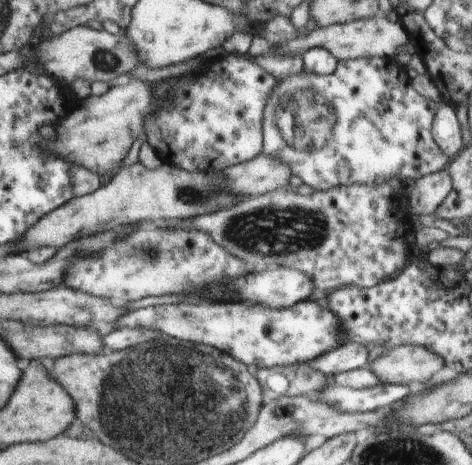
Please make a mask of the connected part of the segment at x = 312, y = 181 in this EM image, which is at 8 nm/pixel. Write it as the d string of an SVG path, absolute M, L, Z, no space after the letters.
M370 57L361 59L341 60L337 63L336 70L329 75L321 75L315 72L300 71L288 75L285 80L278 81L268 100L266 112L263 116L263 154L269 157L283 158L288 161L291 174L301 178L304 183L311 186L314 191L325 191L342 185L379 185L388 182L390 178L399 178L401 181L411 178L417 181L423 176L442 171L450 163L451 158L439 147L435 140L432 127L434 126L435 114L440 103L425 97L418 92L407 75L405 67L394 58Z

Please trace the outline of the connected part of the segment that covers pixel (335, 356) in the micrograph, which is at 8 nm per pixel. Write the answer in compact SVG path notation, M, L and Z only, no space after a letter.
M354 341L346 342L310 362L310 366L332 378L336 373L368 366L368 347Z

